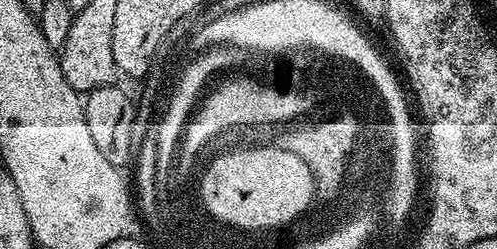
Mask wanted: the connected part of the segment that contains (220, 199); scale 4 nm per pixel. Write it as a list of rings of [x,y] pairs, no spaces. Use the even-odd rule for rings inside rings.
[[[270,144],[265,150],[258,146],[253,153],[221,158],[206,174],[204,187],[210,210],[231,225],[264,226],[282,222],[291,215],[299,218],[316,202],[313,172],[303,159],[292,156],[290,148],[281,150],[276,144]]]

